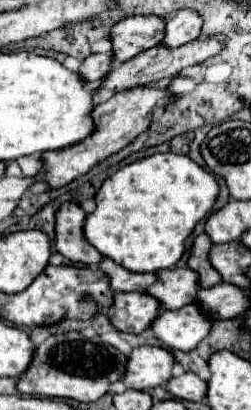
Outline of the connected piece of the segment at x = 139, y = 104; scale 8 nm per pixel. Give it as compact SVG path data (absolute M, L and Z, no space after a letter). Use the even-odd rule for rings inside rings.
M130 88L130 90L114 94L108 102L104 102L104 104L100 104L92 110L90 116L92 116L92 122L94 122L94 132L88 138L84 138L82 142L76 142L68 148L44 152L40 156L40 160L42 160L42 170L38 172L40 180L50 190L66 186L72 180L76 180L78 176L86 174L100 160L104 160L110 154L122 150L126 144L130 144L138 134L142 134L148 128L154 110L164 108L166 96L168 94L166 94L164 88Z

